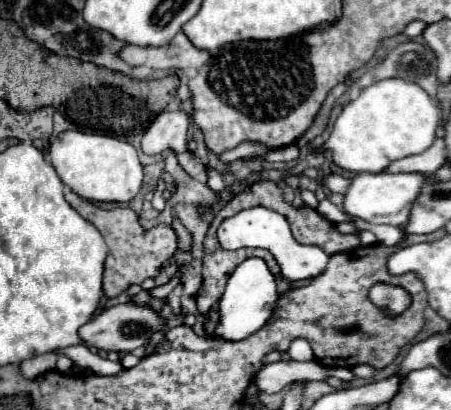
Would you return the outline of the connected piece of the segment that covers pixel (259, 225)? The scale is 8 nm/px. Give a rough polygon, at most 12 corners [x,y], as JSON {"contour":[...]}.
{"contour":[[257,206],[219,226],[225,250],[269,250],[287,280],[315,278],[329,256],[295,242],[279,212]]}

